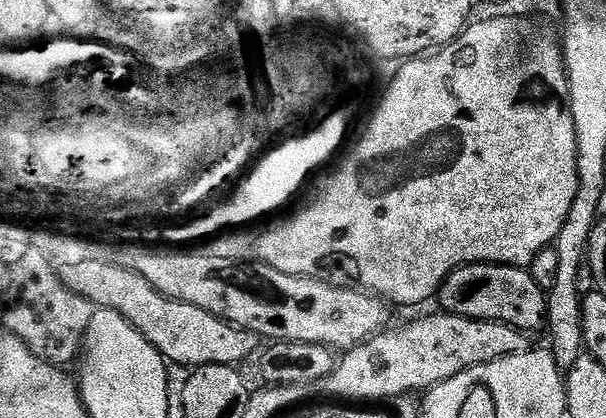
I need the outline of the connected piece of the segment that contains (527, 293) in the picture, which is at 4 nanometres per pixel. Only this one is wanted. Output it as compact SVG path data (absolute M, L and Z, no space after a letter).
M465 264L441 283L439 301L450 316L462 316L468 320L494 320L519 329L526 334L534 334L547 324L547 292L535 282L532 271L516 268L510 264Z

